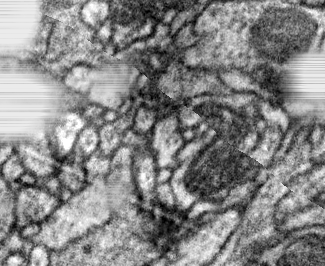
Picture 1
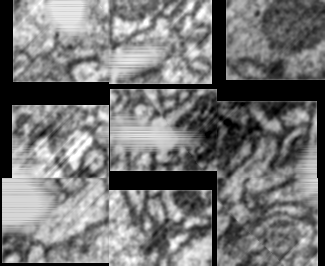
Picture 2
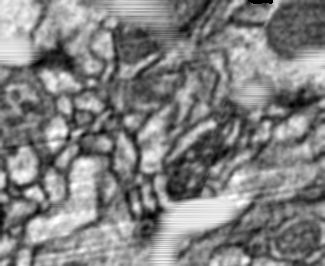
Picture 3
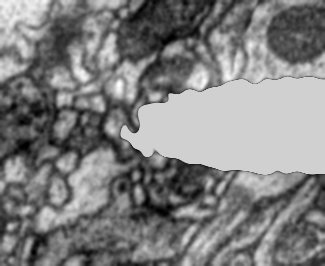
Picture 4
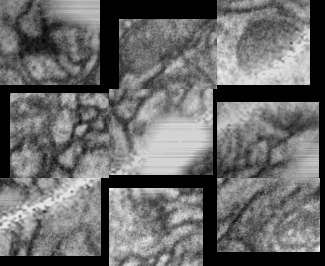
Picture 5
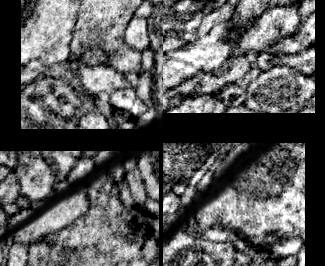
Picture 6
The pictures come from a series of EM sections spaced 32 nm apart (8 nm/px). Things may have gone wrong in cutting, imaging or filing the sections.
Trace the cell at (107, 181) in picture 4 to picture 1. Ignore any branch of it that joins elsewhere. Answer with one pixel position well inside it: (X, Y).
(89, 209)

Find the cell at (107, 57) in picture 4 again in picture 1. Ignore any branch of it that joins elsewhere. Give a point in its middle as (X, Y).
(95, 12)

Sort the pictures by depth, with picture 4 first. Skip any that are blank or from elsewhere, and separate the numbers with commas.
4, 5, 3, 6, 2, 1

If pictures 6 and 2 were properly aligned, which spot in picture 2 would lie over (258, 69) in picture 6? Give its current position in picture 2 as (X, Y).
(258, 219)

